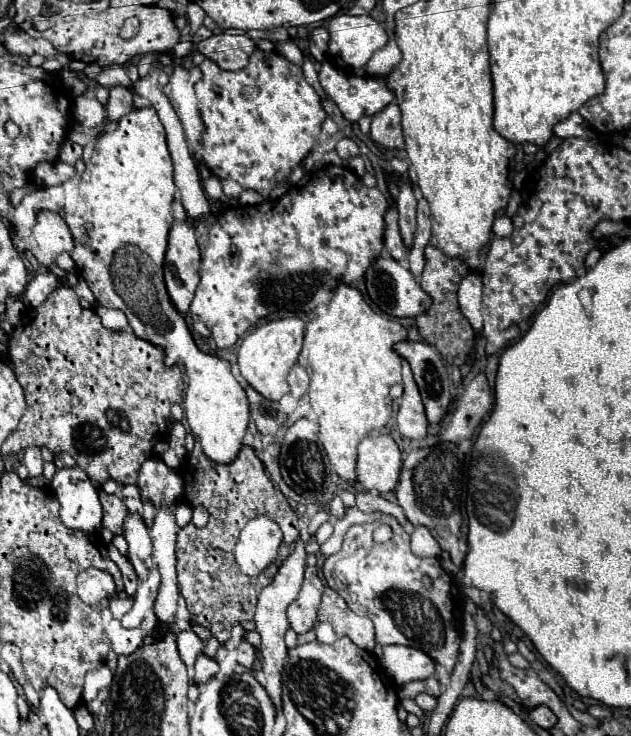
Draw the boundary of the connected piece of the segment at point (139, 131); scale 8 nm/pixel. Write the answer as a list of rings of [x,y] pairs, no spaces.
[[[135,108],[123,116],[117,130],[99,138],[85,174],[65,206],[65,224],[73,236],[73,252],[69,254],[101,306],[121,310],[137,338],[177,352],[189,378],[183,394],[187,424],[199,438],[205,454],[215,462],[227,464],[243,444],[249,402],[231,372],[231,362],[199,348],[185,316],[173,308],[165,288],[163,262],[177,186],[173,182],[165,128],[157,112],[153,108]]]

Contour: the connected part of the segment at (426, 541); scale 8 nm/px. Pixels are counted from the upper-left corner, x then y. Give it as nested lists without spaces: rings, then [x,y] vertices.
[[[417,526],[413,536],[411,536],[411,550],[417,556],[433,556],[439,558],[441,556],[441,548],[435,542],[435,538],[429,534],[429,530],[425,526]]]

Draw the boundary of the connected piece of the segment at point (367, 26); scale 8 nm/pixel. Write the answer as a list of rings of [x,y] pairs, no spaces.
[[[337,14],[329,22],[329,52],[347,68],[363,68],[387,42],[385,28],[369,14]]]

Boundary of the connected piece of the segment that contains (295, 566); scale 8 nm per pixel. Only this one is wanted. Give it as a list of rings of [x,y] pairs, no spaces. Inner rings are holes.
[[[297,538],[295,540],[295,546],[291,550],[291,554],[281,562],[281,566],[277,568],[273,580],[261,590],[259,598],[257,598],[257,610],[255,610],[255,630],[259,632],[261,636],[261,646],[259,650],[263,652],[263,674],[267,678],[267,692],[269,696],[273,698],[275,706],[281,704],[281,678],[279,678],[279,672],[285,664],[285,660],[289,658],[289,650],[283,642],[283,636],[289,628],[287,624],[287,616],[285,616],[285,608],[289,606],[289,602],[297,596],[299,588],[301,588],[301,582],[303,582],[303,574],[305,574],[305,560],[307,560],[307,554],[305,554],[305,540],[303,538]]]

